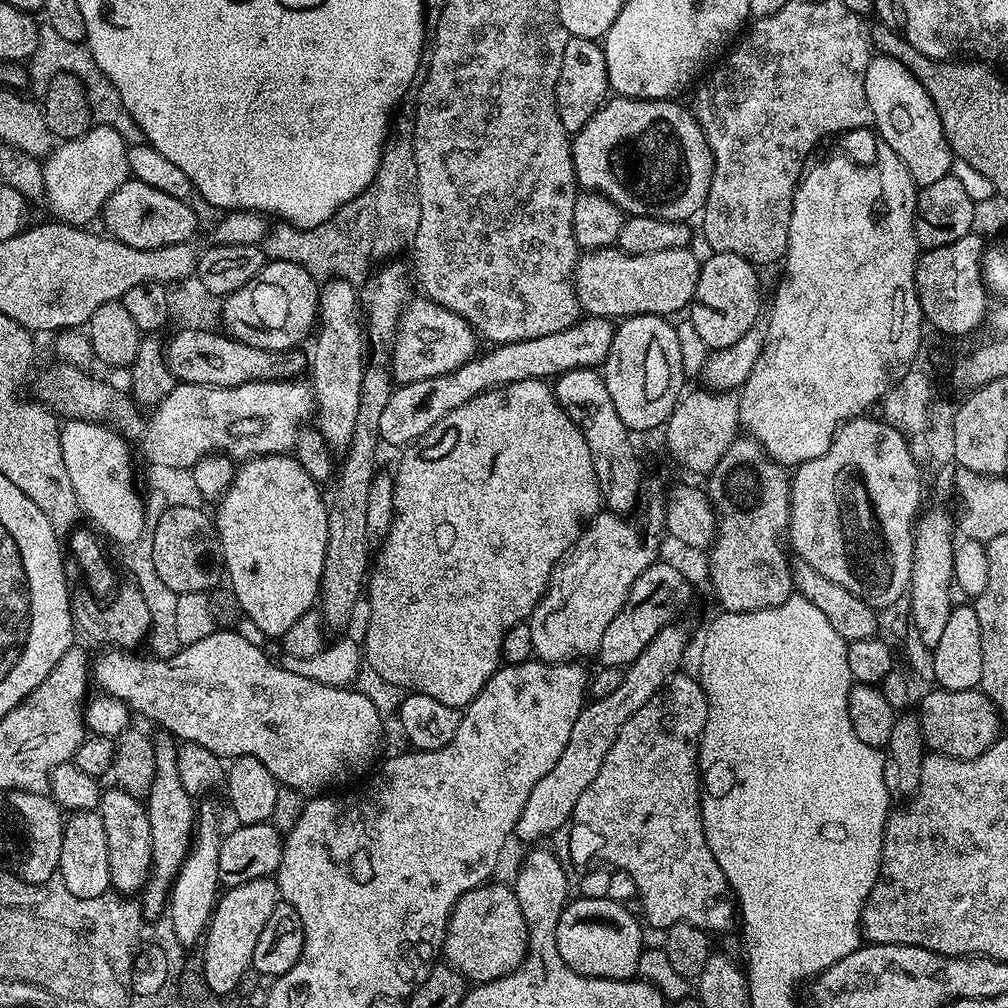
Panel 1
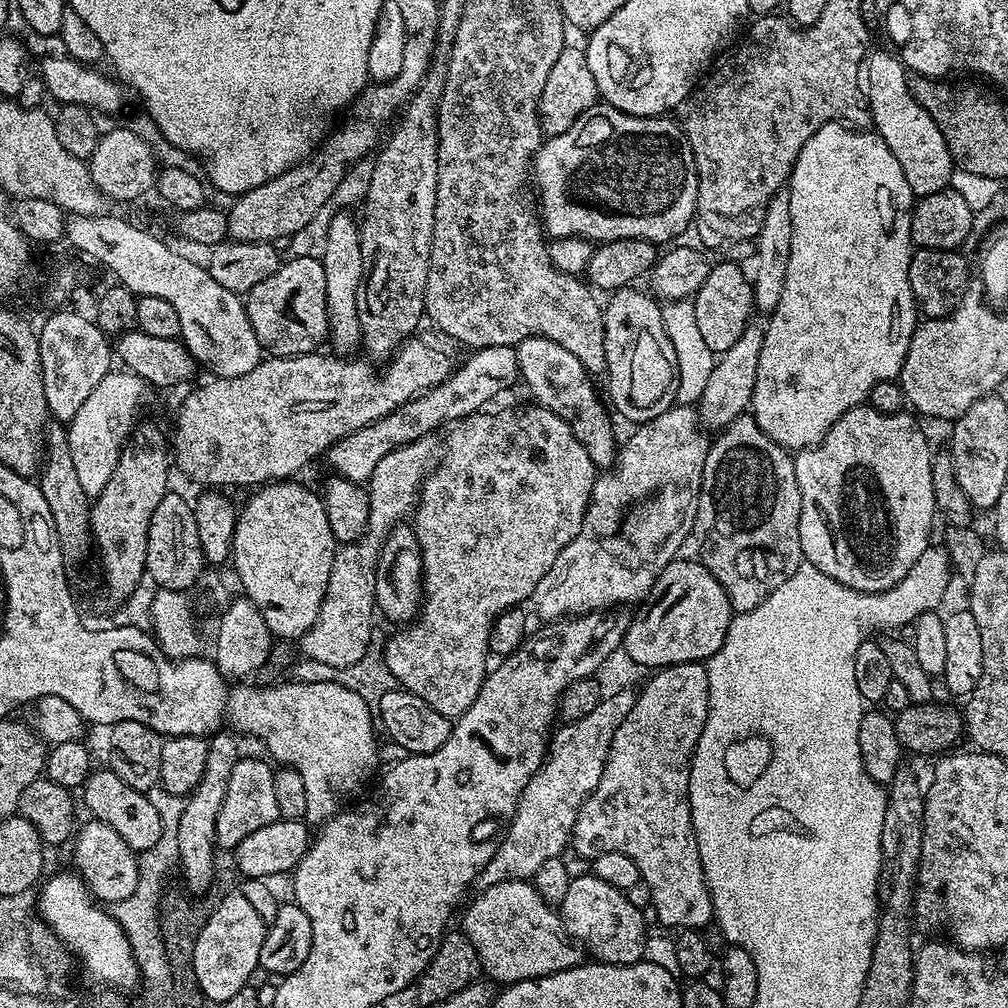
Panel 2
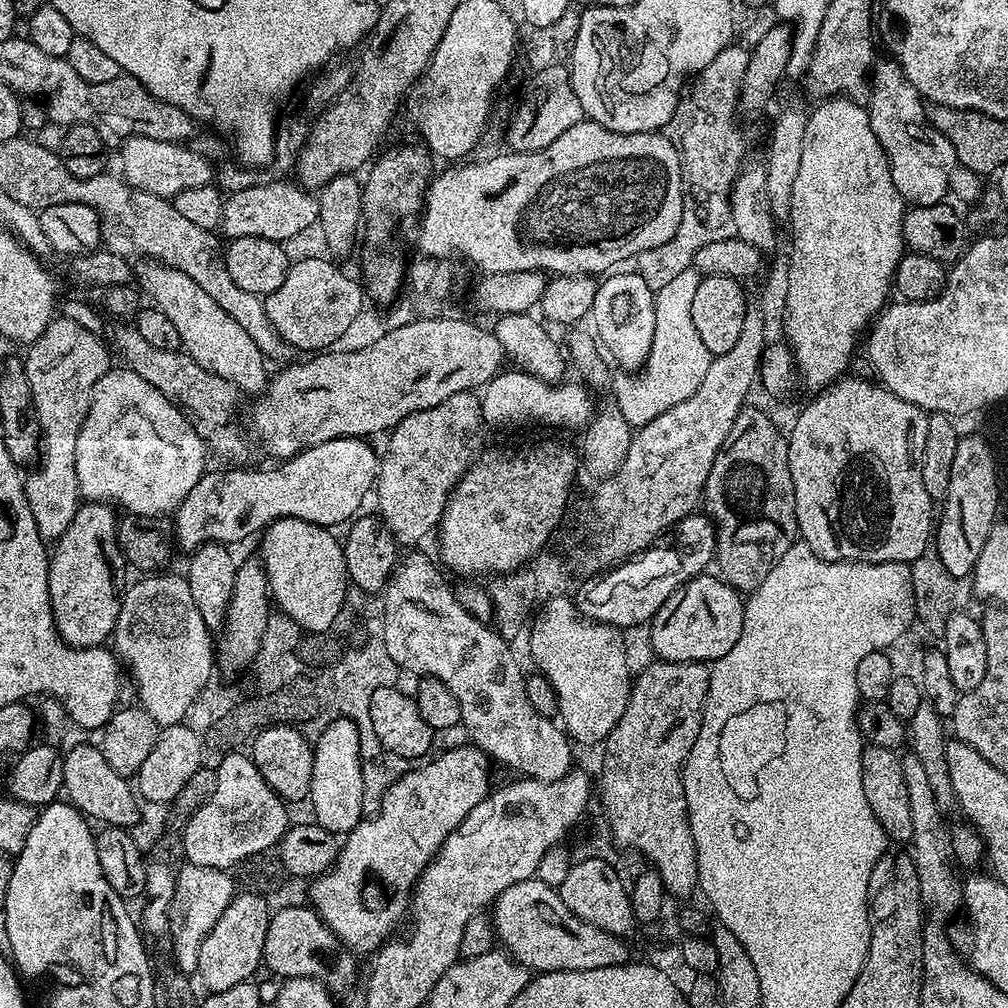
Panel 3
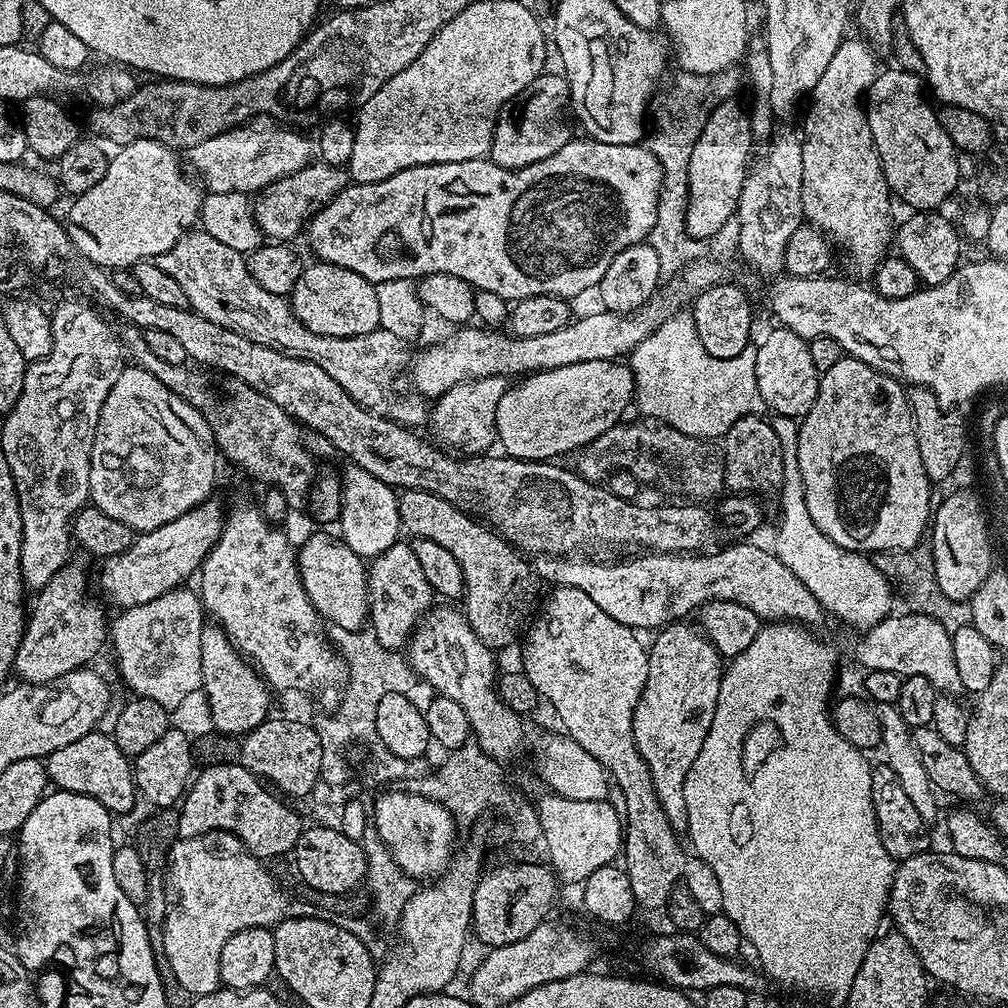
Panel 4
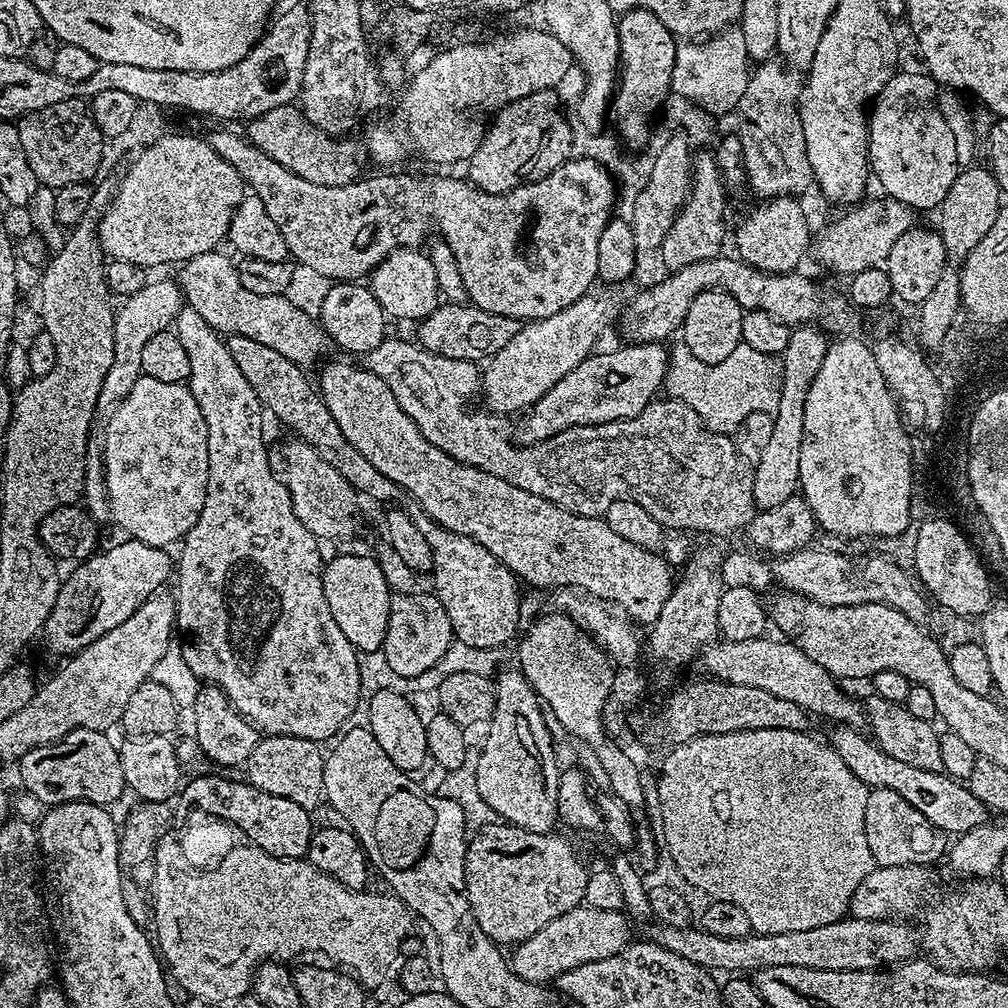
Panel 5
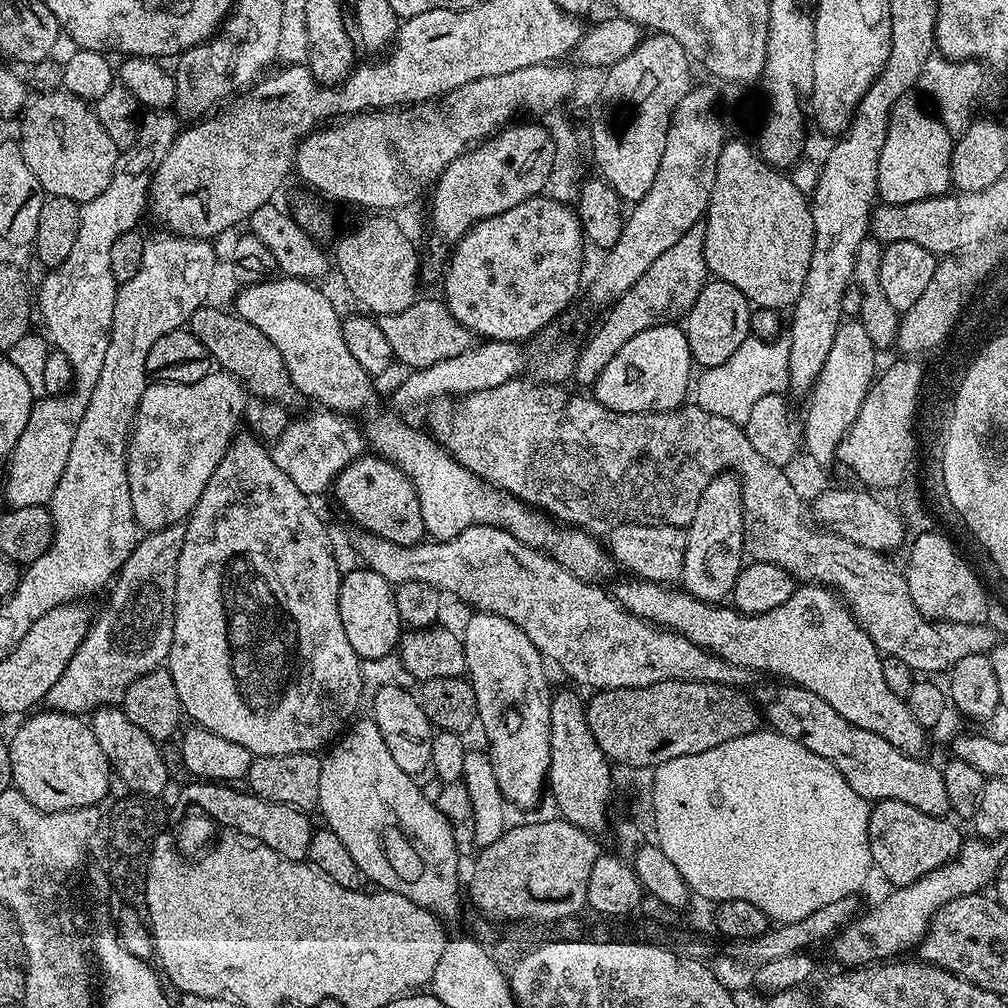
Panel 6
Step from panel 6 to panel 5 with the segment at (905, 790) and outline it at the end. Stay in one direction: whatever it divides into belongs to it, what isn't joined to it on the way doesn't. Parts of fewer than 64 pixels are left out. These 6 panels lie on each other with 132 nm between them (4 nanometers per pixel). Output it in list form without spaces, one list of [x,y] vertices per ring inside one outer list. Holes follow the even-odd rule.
[[[836,726],[833,729],[830,737],[833,750],[838,758],[842,758],[842,762],[846,762],[846,766],[850,766],[850,770],[854,770],[862,783],[867,784],[869,789],[885,788],[902,794],[902,798],[906,798],[906,802],[910,802],[914,810],[919,810],[939,832],[959,834],[989,823],[988,807],[978,802],[978,798],[974,798],[972,791],[961,781],[952,780],[943,772],[917,770],[915,766],[906,766],[906,762],[890,758],[890,754],[883,752],[874,739],[851,726]]]

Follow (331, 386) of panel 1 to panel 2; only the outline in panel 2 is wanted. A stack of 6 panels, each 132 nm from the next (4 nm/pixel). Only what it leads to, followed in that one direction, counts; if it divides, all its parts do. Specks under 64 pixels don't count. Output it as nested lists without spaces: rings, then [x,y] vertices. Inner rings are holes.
[[[343,210],[338,212],[333,220],[330,222],[329,232],[326,234],[326,244],[324,255],[319,258],[321,266],[324,267],[324,273],[326,274],[326,310],[328,311],[328,340],[330,345],[332,344],[331,351],[336,354],[352,354],[355,348],[361,347],[362,341],[360,339],[360,323],[358,322],[358,290],[362,286],[362,246],[360,245],[360,229],[361,225],[358,223],[357,217],[351,216],[352,212]]]

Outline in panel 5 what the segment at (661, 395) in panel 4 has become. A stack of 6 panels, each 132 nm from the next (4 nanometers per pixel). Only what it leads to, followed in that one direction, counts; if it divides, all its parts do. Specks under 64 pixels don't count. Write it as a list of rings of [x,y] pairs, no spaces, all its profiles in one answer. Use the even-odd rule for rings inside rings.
[[[682,342],[671,345],[668,353],[668,373],[664,376],[664,388],[674,400],[686,402],[704,419],[704,425],[712,432],[735,433],[736,428],[746,422],[751,412],[775,413],[780,397],[778,372],[772,369],[773,357],[754,350],[743,342],[721,364],[707,364],[702,358],[694,358]],[[740,376],[752,376],[748,388],[744,384],[736,385]]]

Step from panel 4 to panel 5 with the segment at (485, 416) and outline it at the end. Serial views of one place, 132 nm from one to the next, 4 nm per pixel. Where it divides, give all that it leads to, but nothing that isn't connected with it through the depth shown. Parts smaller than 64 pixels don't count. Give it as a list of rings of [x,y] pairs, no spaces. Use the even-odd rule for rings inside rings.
[[[600,286],[589,290],[578,302],[550,314],[550,318],[525,323],[510,338],[507,346],[502,346],[498,354],[487,361],[482,372],[483,407],[492,414],[523,413],[542,398],[552,386],[558,386],[566,374],[570,374],[587,356],[597,351],[596,343],[608,327],[617,323],[622,311],[622,300],[615,287]]]

